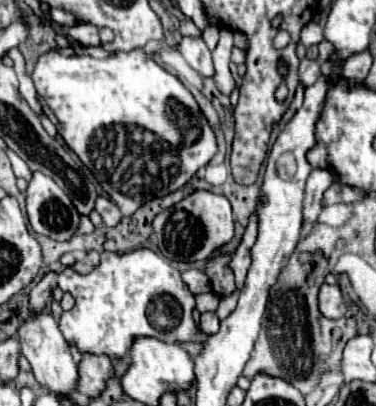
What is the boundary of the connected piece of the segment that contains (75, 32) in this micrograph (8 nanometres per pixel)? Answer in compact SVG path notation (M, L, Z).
M77 21L75 25L67 27L63 25L65 31L69 33L69 37L73 37L75 41L79 41L81 45L99 45L99 29L95 25L89 25L89 23L83 23L83 21Z

